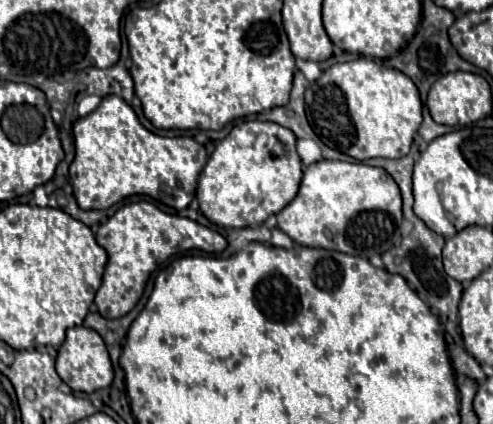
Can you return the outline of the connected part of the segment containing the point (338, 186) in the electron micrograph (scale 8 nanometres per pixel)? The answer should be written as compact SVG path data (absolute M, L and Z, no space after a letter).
M318 160L304 170L304 178L296 198L284 206L278 214L278 228L286 232L296 244L338 250L350 256L370 258L372 254L384 254L402 240L402 198L394 178L384 170L360 162L340 160Z

